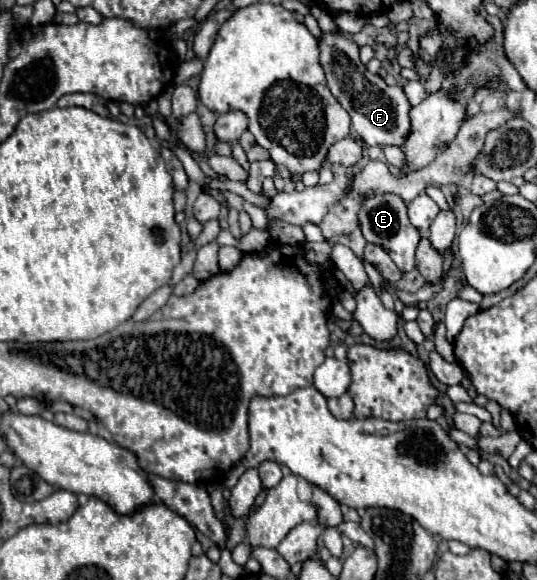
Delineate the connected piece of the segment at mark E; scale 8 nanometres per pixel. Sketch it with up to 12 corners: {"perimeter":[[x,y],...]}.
{"perimeter":[[397,194],[365,196],[363,238],[401,272],[415,268],[421,232]]}

